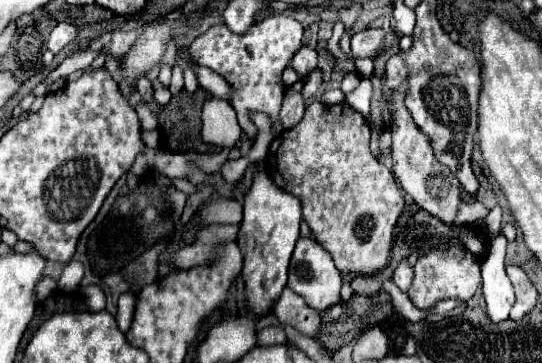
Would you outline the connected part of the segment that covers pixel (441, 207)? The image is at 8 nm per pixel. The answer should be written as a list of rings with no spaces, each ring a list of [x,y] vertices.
[[[400,90],[394,98],[394,126],[392,126],[392,172],[402,184],[404,192],[412,196],[412,200],[424,208],[428,214],[444,220],[444,224],[452,224],[456,216],[456,208],[460,204],[460,182],[444,164],[436,162],[432,156],[432,148],[428,148],[428,140],[424,140],[424,134],[412,124],[412,116],[408,116],[408,110],[402,102],[404,92]]]

